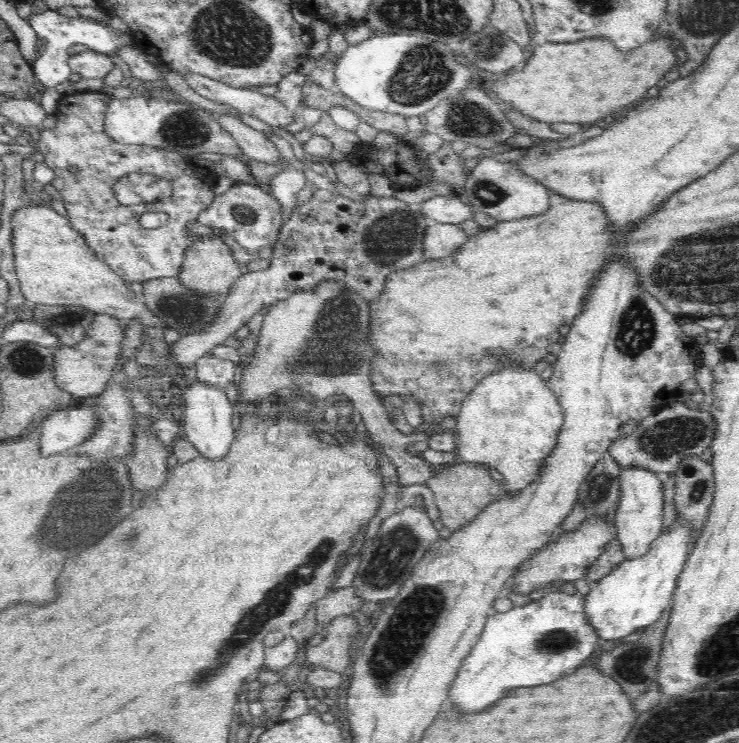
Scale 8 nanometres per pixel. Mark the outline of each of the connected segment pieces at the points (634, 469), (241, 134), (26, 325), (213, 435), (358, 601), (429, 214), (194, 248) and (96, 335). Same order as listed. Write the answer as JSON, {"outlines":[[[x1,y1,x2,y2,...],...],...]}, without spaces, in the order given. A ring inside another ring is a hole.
{"outlines":[[[630,466,620,472,620,496,614,526,617,528,617,539,622,545,627,560,644,556,652,546,652,542,661,534,664,504,662,500,663,481,662,475,639,466]],[[225,113,216,115,216,119,218,124,234,137,241,151,252,160,268,164,278,164,280,161,285,161,278,153,274,143,264,135,264,132,246,125,239,115]],[[14,321,2,334,3,343,36,343,45,347,57,347,59,339,48,328,34,322]],[[196,381,184,390,177,391,177,401,185,405,185,419,181,421,181,434,199,454,208,459,218,460,228,454,234,442,235,430,232,429,232,405,226,391,210,387,208,383]],[[353,586,332,591,315,601,317,624,321,628,327,626,338,616,349,615,352,612,363,615,365,605]],[[432,196,419,204,422,216,428,218,432,223,444,223,459,225,465,220,473,220,474,208,460,201,458,197]],[[216,232,213,238,198,238,188,246,184,254,184,262,180,268,179,281,184,288,208,298,225,297,232,288,236,279,239,279,244,271,234,258,233,252,226,243,225,236]],[[96,313,82,343,74,347,62,347,54,355,56,386,78,398,102,393,106,390,108,380,115,376,121,366,118,358,122,350,123,336,123,330,115,318]]]}

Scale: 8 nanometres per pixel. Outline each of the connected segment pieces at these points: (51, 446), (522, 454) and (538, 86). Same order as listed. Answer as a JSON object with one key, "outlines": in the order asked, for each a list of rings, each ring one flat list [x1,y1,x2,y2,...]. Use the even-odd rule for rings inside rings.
{"outlines":[[[72,405,44,418,39,429,40,452,50,456,74,450,92,436,100,419,94,409]],[[508,366,486,376,462,401,455,419,458,440,454,453,457,461,484,464,498,470,503,478,505,492,511,494,523,490,532,484,532,480,536,480,543,460,556,447,564,422,558,399,547,387,547,382,533,369,523,369,523,366]],[[656,36,656,40,642,44,640,48,631,51,621,51,606,37,582,39,576,42,547,43,534,48,533,54,519,68,505,76,490,79,490,90,494,92,494,99,503,107,516,109,530,119,552,124,555,122,571,122,585,124,589,127,596,120,604,119,621,107,631,108,639,101,646,99,646,91,656,86,664,74,674,68,677,42,672,37]]]}

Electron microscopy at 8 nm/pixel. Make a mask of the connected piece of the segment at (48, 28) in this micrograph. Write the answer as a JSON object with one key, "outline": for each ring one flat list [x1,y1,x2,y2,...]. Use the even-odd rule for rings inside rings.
{"outline":[[46,8,39,14,31,14,27,21,29,25,36,31,36,34,42,39,46,46,40,50,38,58,32,64,32,70,37,81,46,86,40,91,40,104,47,114,54,114,59,101,62,97,55,89,57,84,64,82,72,73,67,65,68,48,73,44,84,44,90,51,96,51,107,55,112,55,116,50,120,50,122,46,132,44,130,32,119,32,108,28,106,24,99,23,93,19,83,19,83,17,70,18,63,16,54,9]]}

